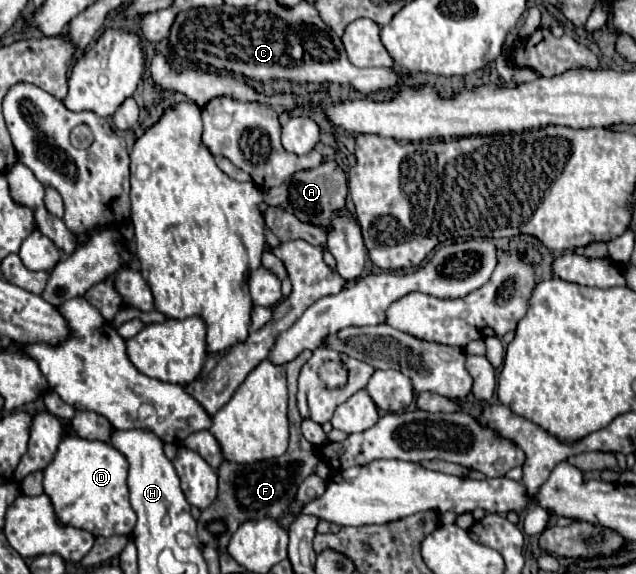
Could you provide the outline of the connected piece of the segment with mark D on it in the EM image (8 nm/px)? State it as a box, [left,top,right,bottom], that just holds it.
[43,436,135,536]

